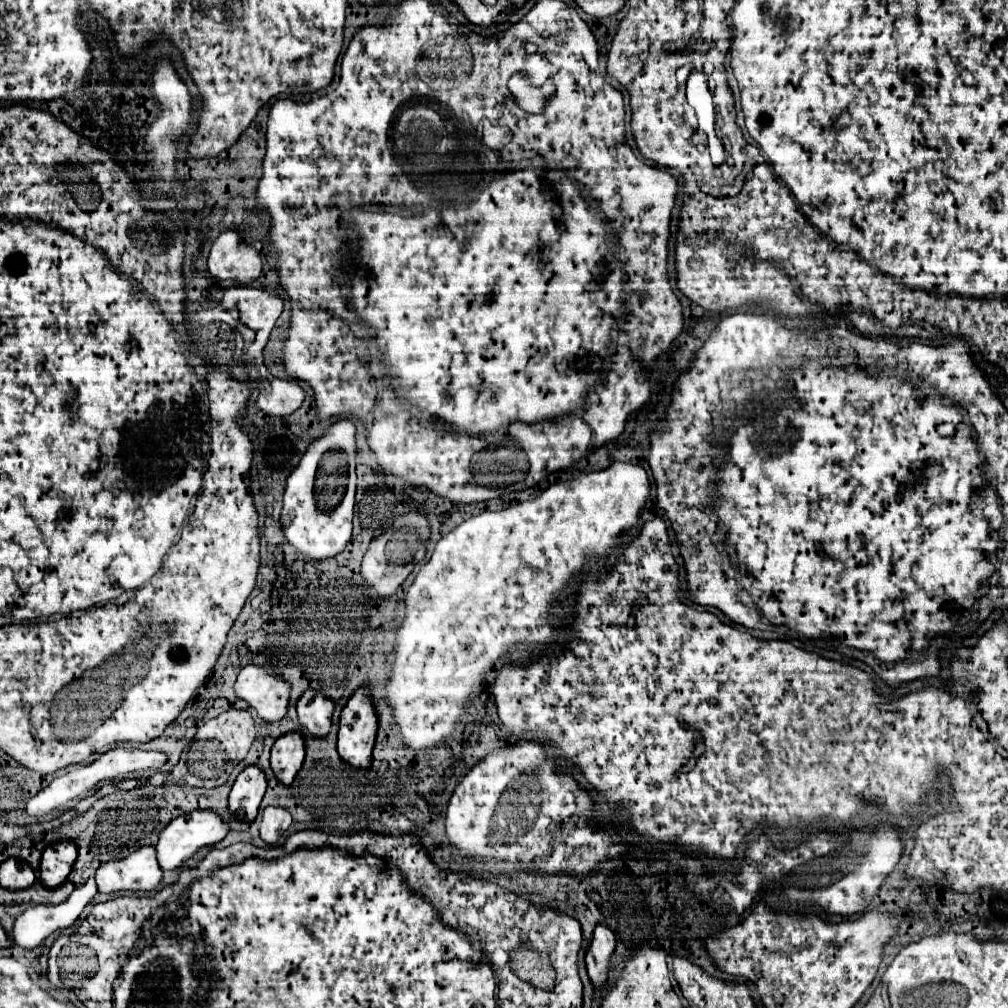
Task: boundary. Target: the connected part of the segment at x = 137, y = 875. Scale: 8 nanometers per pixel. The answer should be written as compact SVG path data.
M145 845L121 861L103 863L95 873L99 893L153 891L161 877L153 845Z

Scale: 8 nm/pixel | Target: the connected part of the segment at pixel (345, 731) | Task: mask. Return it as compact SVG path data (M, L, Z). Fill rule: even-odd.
M357 689L341 711L337 741L339 757L351 767L367 769L371 765L375 733L377 715L373 711L369 693L365 689Z

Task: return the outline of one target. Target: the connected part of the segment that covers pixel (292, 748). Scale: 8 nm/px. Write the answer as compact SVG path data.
M287 733L275 741L271 749L271 769L281 785L293 783L303 765L303 757L305 747L301 733Z

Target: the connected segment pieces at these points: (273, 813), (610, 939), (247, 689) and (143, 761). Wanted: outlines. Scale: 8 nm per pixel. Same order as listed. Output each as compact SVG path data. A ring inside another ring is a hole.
M265 807L261 819L261 839L269 845L279 843L281 835L289 829L291 815L281 807Z
M599 925L593 933L593 941L585 957L587 971L589 971L589 977L595 989L601 989L607 985L613 951L615 951L615 935L611 933L611 929Z
M245 667L239 673L233 689L235 695L255 709L257 715L267 723L279 721L287 713L289 685L281 677L271 675L261 667Z
M111 749L103 755L99 755L93 763L89 765L83 765L83 767L77 767L61 777L57 777L49 787L45 787L43 791L39 791L33 799L29 799L25 811L33 817L45 817L45 815L51 815L55 809L59 807L67 807L71 805L71 801L77 801L77 799L83 799L87 797L93 787L97 787L99 783L105 783L105 781L113 781L117 777L127 777L127 773L135 773L135 771L159 771L163 765L165 765L167 757L159 751L141 751L141 749Z

